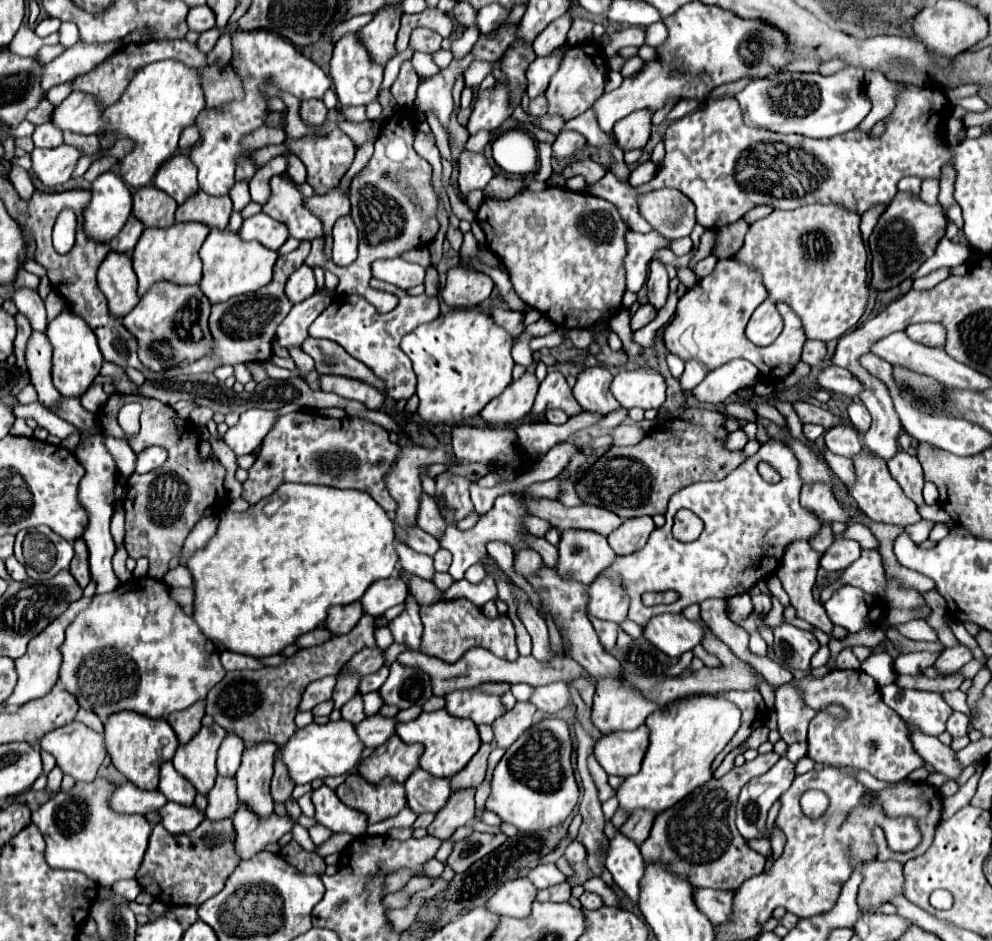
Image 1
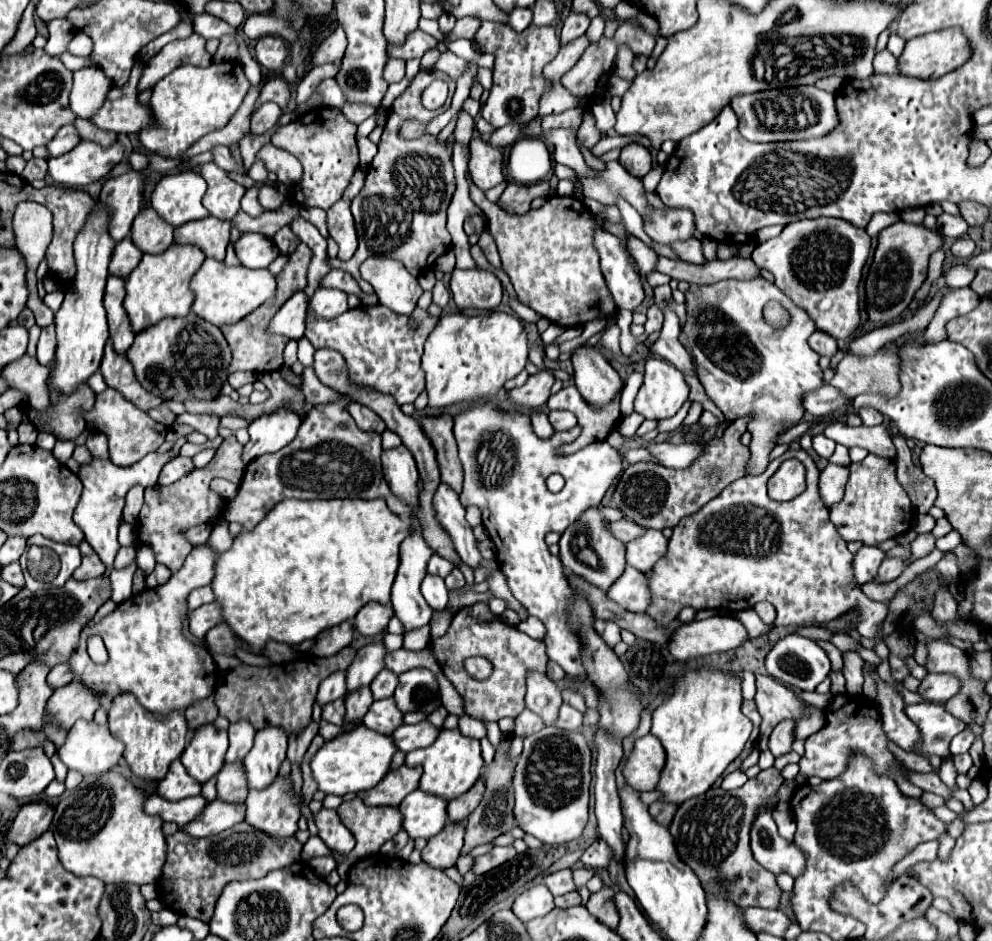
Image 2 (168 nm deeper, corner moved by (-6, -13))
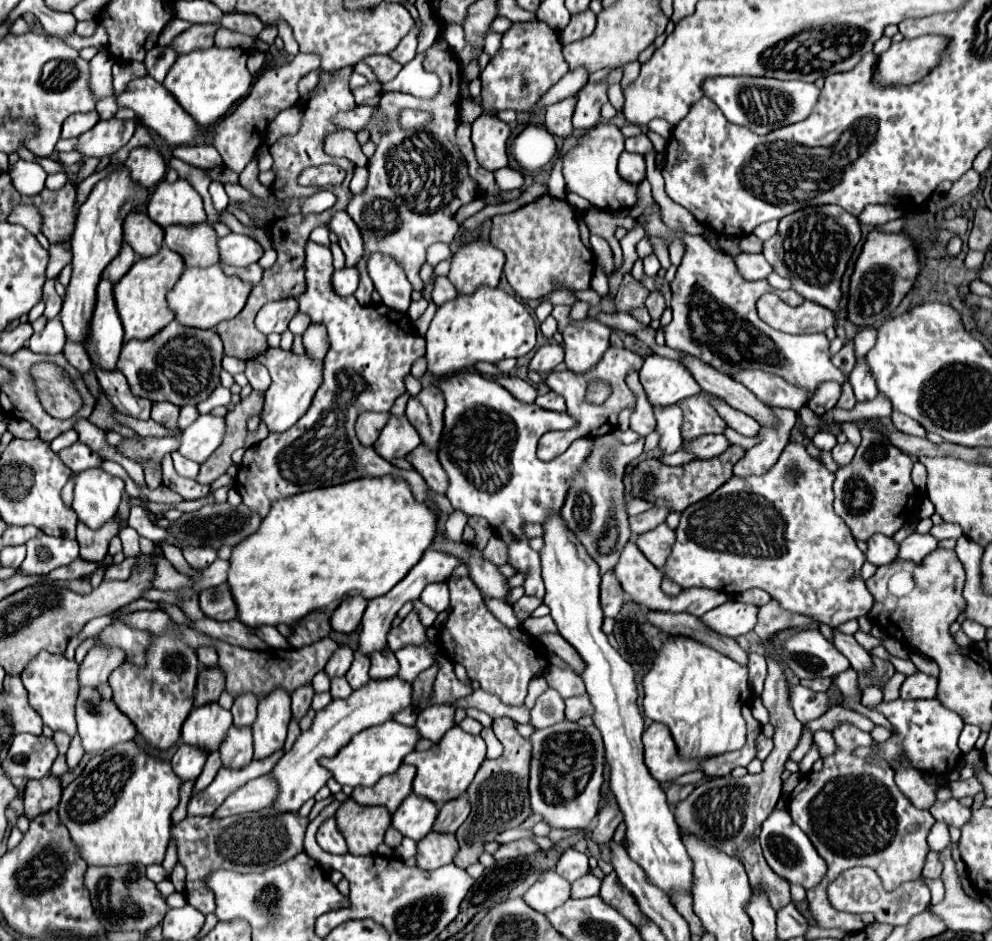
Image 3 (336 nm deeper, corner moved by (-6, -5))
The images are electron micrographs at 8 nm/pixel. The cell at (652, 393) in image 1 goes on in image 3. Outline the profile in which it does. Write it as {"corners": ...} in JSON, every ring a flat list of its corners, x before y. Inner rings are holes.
{"corners":[[656,353,646,357,640,369,640,381,652,405,674,405,676,401,702,391,680,361,672,361]]}

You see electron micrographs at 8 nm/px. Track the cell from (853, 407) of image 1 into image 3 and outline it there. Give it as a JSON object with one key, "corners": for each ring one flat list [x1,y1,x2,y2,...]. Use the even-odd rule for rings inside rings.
{"corners":[[856,361,856,367,850,373,850,383,854,387,854,395,856,395,858,403,872,401,878,395,876,383,874,383,870,371,868,371,868,363,866,361]]}

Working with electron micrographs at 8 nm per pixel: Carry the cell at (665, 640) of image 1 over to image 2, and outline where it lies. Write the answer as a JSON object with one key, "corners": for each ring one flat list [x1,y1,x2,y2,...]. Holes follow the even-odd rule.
{"corners":[[714,615,708,619,696,619,686,623,672,635,672,643,668,643,668,651,680,661,696,659,710,653,724,653,730,649,738,649,748,641,746,627,736,617]]}

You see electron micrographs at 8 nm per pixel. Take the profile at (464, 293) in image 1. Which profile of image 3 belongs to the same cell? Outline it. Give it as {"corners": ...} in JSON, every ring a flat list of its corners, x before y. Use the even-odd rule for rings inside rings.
{"corners":[[472,241,460,247,452,257,448,279,458,293,470,295,478,287,498,287,504,267,504,253,490,243]]}

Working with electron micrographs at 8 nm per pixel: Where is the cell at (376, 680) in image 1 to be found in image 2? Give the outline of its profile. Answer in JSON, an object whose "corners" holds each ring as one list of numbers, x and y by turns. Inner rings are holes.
{"corners":[[382,669,376,675,376,679,372,681,372,685,370,685,374,699,386,699,386,697,390,697,394,693,394,689,396,689,396,683,398,683,398,675,392,673,390,669]]}

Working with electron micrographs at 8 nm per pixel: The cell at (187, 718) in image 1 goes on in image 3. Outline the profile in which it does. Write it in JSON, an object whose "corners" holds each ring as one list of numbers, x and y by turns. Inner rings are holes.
{"corners":[[218,667,216,669,202,669,198,673,194,707,202,707,202,705,218,701,222,691,224,691,224,673]]}

